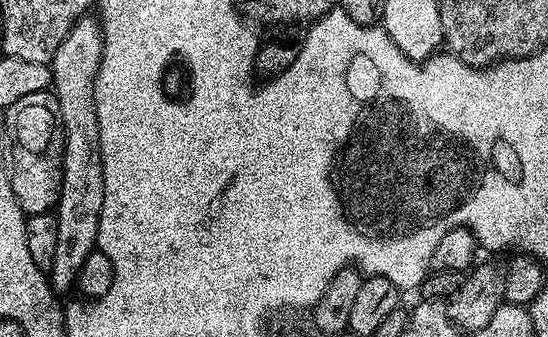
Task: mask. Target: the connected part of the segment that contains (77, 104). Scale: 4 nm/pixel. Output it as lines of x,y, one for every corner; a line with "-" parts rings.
79,19
74,22
66,38
58,44
58,50
52,58
52,93
56,98
64,138
62,184
56,206
56,251
54,264
48,269
48,280
58,295
75,288
82,264
95,252
98,243
98,220
104,203
104,178
94,106
94,81
101,63
103,41
99,26
86,20

